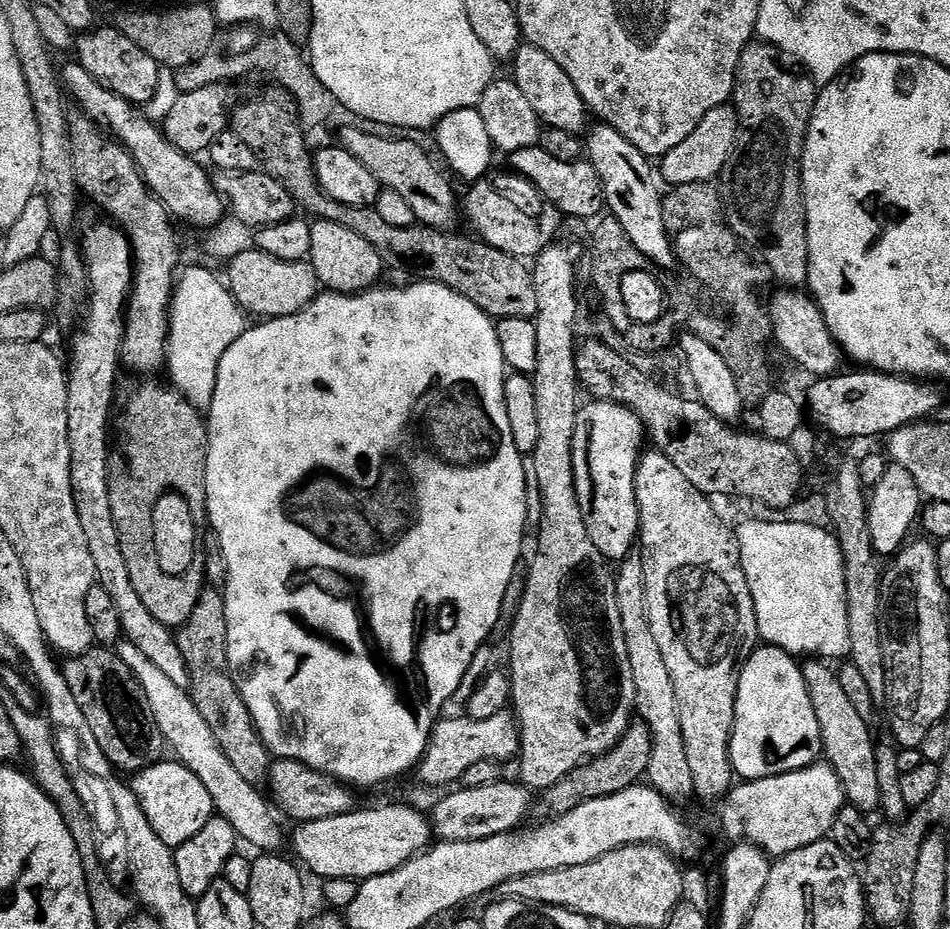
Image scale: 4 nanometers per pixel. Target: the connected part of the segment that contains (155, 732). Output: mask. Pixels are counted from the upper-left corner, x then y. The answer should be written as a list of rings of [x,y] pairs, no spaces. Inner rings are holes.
[[[93,646],[81,656],[65,659],[62,669],[75,701],[86,714],[86,719],[98,738],[102,754],[114,769],[121,773],[135,774],[165,759],[165,739],[148,707],[146,694],[130,667],[126,666],[115,651]]]

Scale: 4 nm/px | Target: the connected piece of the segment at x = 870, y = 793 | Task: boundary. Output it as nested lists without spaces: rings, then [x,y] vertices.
[[[808,658],[803,661],[802,667],[806,690],[810,694],[810,706],[814,706],[814,718],[818,718],[823,759],[838,774],[844,787],[845,801],[859,812],[875,813],[880,807],[877,741],[872,740],[869,721],[858,714],[858,709],[843,692],[837,669],[831,663],[819,658]]]

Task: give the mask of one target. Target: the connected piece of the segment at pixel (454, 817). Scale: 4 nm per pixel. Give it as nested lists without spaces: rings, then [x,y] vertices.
[[[502,778],[498,781],[494,786],[474,786],[473,788],[466,788],[463,786],[457,787],[455,790],[457,792],[452,792],[449,796],[444,796],[440,801],[437,802],[436,805],[433,806],[432,812],[430,811],[430,819],[432,821],[432,830],[433,833],[441,841],[453,844],[454,842],[470,842],[471,840],[485,840],[486,838],[494,838],[498,834],[506,834],[507,832],[515,832],[517,829],[521,827],[525,823],[524,819],[528,816],[528,811],[532,808],[532,796],[533,793],[529,791],[529,789],[525,788],[523,783],[515,782],[516,784],[507,784],[507,779]]]

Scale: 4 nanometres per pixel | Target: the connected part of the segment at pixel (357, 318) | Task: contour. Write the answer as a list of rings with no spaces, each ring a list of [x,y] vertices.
[[[417,279],[417,280],[416,280],[416,281],[415,281],[415,283],[416,283],[416,284],[408,284],[408,285],[406,285],[406,286],[405,286],[405,288],[384,288],[384,287],[385,287],[385,286],[377,286],[377,287],[374,287],[374,288],[367,288],[367,290],[365,290],[365,292],[357,292],[357,293],[355,293],[355,294],[349,294],[349,293],[347,293],[347,292],[330,292],[330,291],[325,291],[325,292],[324,292],[324,293],[323,293],[323,294],[320,294],[320,295],[319,295],[319,296],[317,296],[317,297],[316,297],[316,300],[315,300],[315,301],[313,301],[313,303],[312,303],[312,304],[310,304],[310,305],[308,305],[308,306],[306,306],[306,308],[305,308],[305,309],[302,309],[302,311],[301,311],[301,312],[300,312],[300,313],[296,313],[296,314],[290,314],[290,316],[289,316],[289,317],[278,317],[278,318],[276,318],[276,319],[265,319],[265,320],[264,320],[264,321],[263,321],[263,322],[256,322],[256,325],[254,325],[254,326],[253,326],[253,328],[252,328],[252,325],[251,325],[251,326],[248,326],[248,327],[245,327],[245,329],[244,329],[244,333],[242,333],[242,334],[241,334],[241,336],[240,336],[240,337],[239,337],[239,338],[237,338],[237,340],[236,340],[236,341],[235,341],[235,342],[234,342],[234,346],[230,346],[230,350],[226,350],[226,354],[222,354],[222,362],[221,362],[221,363],[220,363],[220,365],[219,365],[219,366],[218,366],[218,382],[217,382],[217,383],[216,383],[216,385],[215,385],[215,386],[214,386],[214,398],[213,398],[213,399],[212,399],[212,404],[211,404],[211,406],[210,406],[210,407],[208,407],[208,408],[207,408],[207,410],[206,410],[206,423],[207,423],[207,426],[208,426],[208,457],[207,457],[207,458],[206,458],[206,502],[207,502],[207,503],[208,503],[208,521],[207,521],[207,523],[208,523],[208,524],[209,524],[209,525],[210,525],[210,528],[211,528],[211,531],[214,531],[214,532],[216,532],[216,534],[217,534],[217,536],[218,536],[218,542],[220,542],[220,543],[221,543],[221,548],[222,548],[222,554],[223,554],[223,555],[224,555],[224,556],[225,556],[225,562],[226,562],[226,570],[227,570],[227,571],[228,571],[228,581],[227,581],[227,583],[226,583],[226,584],[225,584],[225,586],[224,586],[224,587],[223,587],[223,589],[222,589],[222,595],[223,595],[223,597],[224,597],[224,605],[225,605],[225,606],[226,606],[226,626],[227,626],[227,627],[228,627],[228,669],[230,669],[230,671],[232,671],[232,675],[233,675],[233,677],[235,677],[235,682],[236,682],[236,689],[237,689],[237,690],[239,690],[239,692],[240,692],[240,697],[242,697],[242,699],[243,699],[243,700],[244,700],[244,701],[245,701],[245,702],[246,702],[246,706],[247,706],[247,707],[248,707],[248,709],[249,709],[249,710],[250,710],[250,714],[251,714],[251,715],[252,715],[252,720],[253,720],[253,722],[255,722],[255,723],[256,723],[256,731],[257,731],[257,732],[259,732],[259,734],[260,734],[260,736],[261,736],[261,737],[262,737],[262,739],[263,739],[263,740],[264,740],[264,744],[265,744],[265,745],[266,745],[266,746],[267,746],[267,748],[268,748],[268,750],[269,750],[269,753],[271,753],[271,755],[272,755],[272,756],[273,756],[273,757],[276,757],[276,758],[279,758],[279,759],[282,759],[282,760],[297,760],[297,761],[298,761],[298,762],[302,762],[302,763],[303,763],[303,764],[305,764],[305,765],[306,765],[306,766],[310,766],[310,767],[311,767],[311,768],[313,768],[313,769],[314,769],[314,770],[318,770],[318,771],[319,771],[319,772],[325,772],[325,773],[326,773],[326,775],[327,775],[327,776],[333,776],[333,777],[334,777],[334,779],[336,779],[336,780],[340,780],[340,781],[341,781],[341,782],[343,782],[343,783],[344,783],[344,784],[346,784],[346,785],[349,785],[349,786],[351,786],[351,787],[352,787],[352,788],[353,788],[353,789],[356,789],[356,790],[361,790],[361,789],[360,789],[360,788],[376,788],[376,787],[378,787],[378,786],[379,786],[379,784],[384,784],[384,783],[386,783],[386,782],[387,782],[387,780],[396,780],[396,779],[398,779],[398,778],[399,778],[399,776],[404,776],[404,775],[406,775],[406,774],[407,774],[407,772],[408,772],[408,771],[410,771],[410,770],[411,770],[411,768],[412,768],[412,771],[413,771],[413,769],[415,769],[415,768],[416,768],[416,767],[417,767],[417,765],[419,765],[419,763],[420,763],[420,761],[421,761],[421,760],[423,760],[423,759],[424,759],[424,751],[425,751],[425,750],[427,750],[427,749],[428,749],[428,744],[429,744],[429,742],[430,742],[430,741],[431,741],[431,740],[432,740],[432,732],[433,732],[433,731],[434,731],[434,730],[435,730],[435,729],[436,729],[436,726],[437,726],[437,723],[438,723],[438,721],[439,721],[439,720],[440,720],[440,719],[441,719],[441,716],[442,716],[442,713],[440,713],[440,711],[442,711],[442,710],[443,710],[443,708],[444,708],[444,707],[446,707],[446,706],[447,706],[447,704],[448,704],[448,699],[450,699],[450,698],[451,698],[451,696],[452,696],[452,695],[454,695],[454,694],[455,694],[455,692],[456,692],[456,691],[458,691],[458,690],[459,690],[459,688],[460,688],[460,683],[462,683],[462,682],[463,682],[463,680],[464,680],[464,679],[466,679],[466,678],[467,678],[467,676],[468,676],[468,671],[470,671],[470,670],[471,670],[471,668],[472,668],[472,663],[474,663],[474,662],[475,662],[475,660],[476,660],[476,655],[478,655],[478,654],[479,654],[479,652],[480,652],[480,647],[482,647],[482,646],[483,646],[483,644],[484,644],[484,643],[486,643],[486,642],[487,642],[487,640],[488,640],[488,635],[490,635],[490,634],[491,634],[491,632],[492,632],[492,631],[494,631],[494,630],[495,630],[495,628],[496,628],[496,623],[498,623],[498,622],[499,622],[499,620],[500,620],[500,611],[502,611],[502,610],[503,610],[503,608],[504,608],[504,604],[505,604],[505,605],[506,605],[506,601],[507,601],[507,600],[508,600],[508,590],[509,590],[509,588],[511,588],[511,587],[513,587],[513,584],[514,584],[514,581],[515,581],[515,580],[512,580],[512,579],[514,579],[514,578],[515,578],[515,576],[516,576],[516,567],[518,567],[518,566],[519,566],[519,564],[520,564],[520,551],[522,551],[522,550],[523,550],[523,548],[524,548],[524,531],[526,531],[526,532],[528,532],[528,531],[529,531],[529,528],[530,528],[530,527],[529,527],[529,524],[528,524],[528,520],[527,520],[527,478],[526,478],[526,470],[524,470],[524,469],[523,469],[523,462],[524,462],[524,459],[525,459],[525,457],[523,457],[523,456],[521,456],[521,454],[520,454],[520,451],[519,451],[519,450],[518,450],[518,446],[514,446],[514,434],[510,434],[510,418],[509,418],[509,417],[508,417],[508,416],[507,416],[507,415],[506,415],[506,398],[505,398],[505,397],[504,397],[504,378],[505,378],[505,375],[506,375],[506,365],[505,365],[505,363],[504,363],[504,359],[503,359],[503,358],[502,358],[502,346],[498,346],[498,334],[497,334],[497,333],[496,333],[496,326],[495,326],[495,323],[494,323],[494,320],[493,320],[493,317],[491,317],[491,316],[487,316],[487,314],[486,314],[486,313],[484,313],[484,311],[483,311],[483,310],[482,310],[482,309],[481,309],[481,308],[479,308],[479,307],[478,307],[478,306],[474,306],[474,302],[470,302],[470,298],[466,298],[466,297],[465,297],[465,296],[464,296],[464,295],[462,295],[462,293],[461,293],[461,292],[456,292],[456,291],[455,291],[455,290],[454,290],[454,289],[452,289],[452,288],[447,288],[447,287],[446,287],[446,286],[442,286],[442,285],[441,285],[441,284],[436,284],[436,283],[434,283],[434,282],[433,282],[433,281],[432,281],[432,280],[421,280],[421,279]]]

